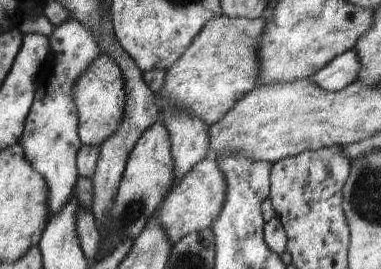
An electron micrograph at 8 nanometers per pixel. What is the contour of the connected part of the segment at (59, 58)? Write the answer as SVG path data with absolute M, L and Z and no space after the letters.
M74 19L56 26L48 39L50 51L38 74L38 87L19 143L25 149L31 166L47 180L50 189L49 211L54 215L74 195L79 176L76 156L83 143L78 135L79 119L73 89L76 79L99 56L100 49L91 31Z

